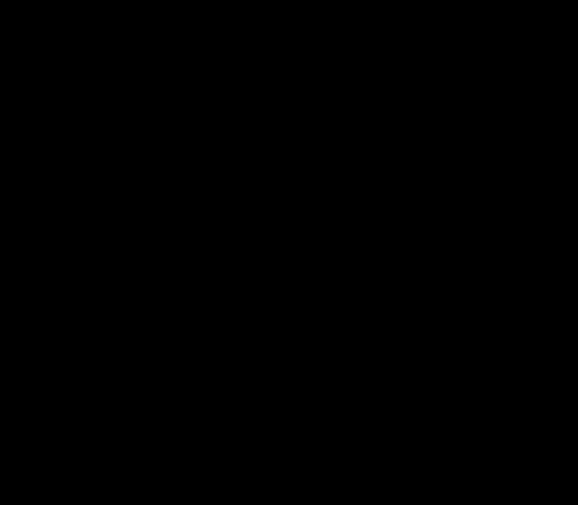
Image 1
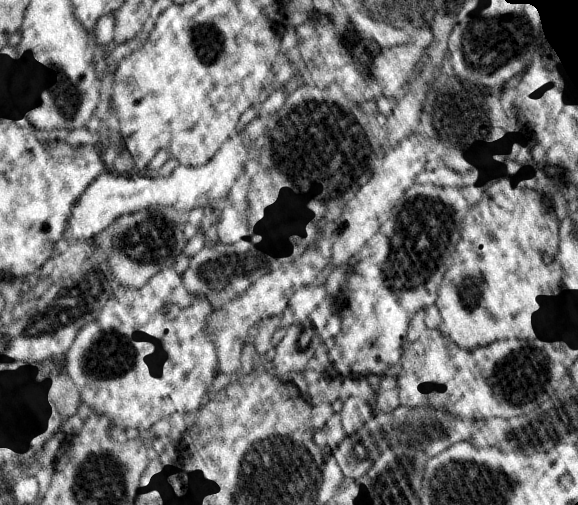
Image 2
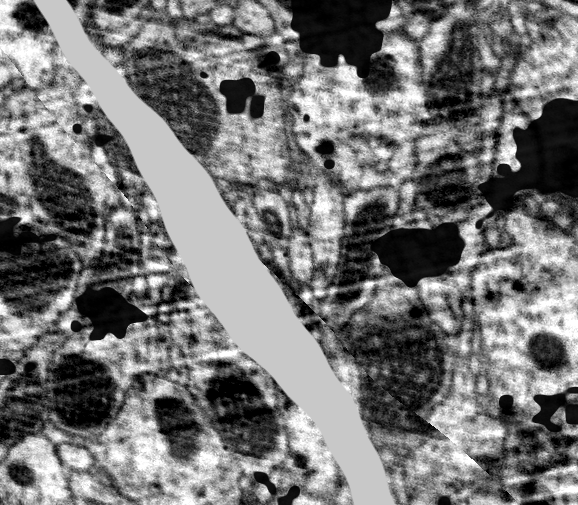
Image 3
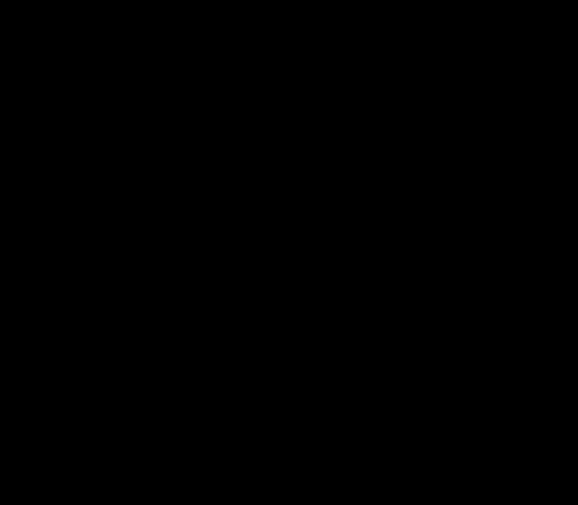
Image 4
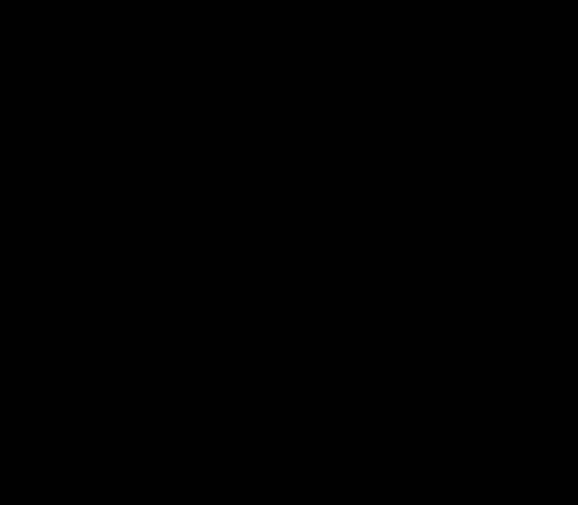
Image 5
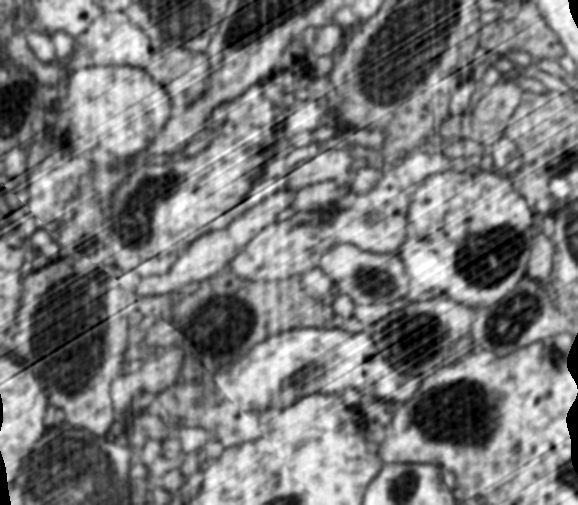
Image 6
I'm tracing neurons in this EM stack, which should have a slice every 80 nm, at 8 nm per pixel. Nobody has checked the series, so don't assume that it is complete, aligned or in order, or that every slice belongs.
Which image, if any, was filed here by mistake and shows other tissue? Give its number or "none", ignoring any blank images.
none

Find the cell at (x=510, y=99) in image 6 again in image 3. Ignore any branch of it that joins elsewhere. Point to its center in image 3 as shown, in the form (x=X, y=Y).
(x=252, y=17)

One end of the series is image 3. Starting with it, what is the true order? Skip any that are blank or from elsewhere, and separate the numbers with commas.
3, 2, 6

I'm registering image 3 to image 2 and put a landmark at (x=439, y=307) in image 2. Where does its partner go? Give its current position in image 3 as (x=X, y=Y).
(x=178, y=385)

